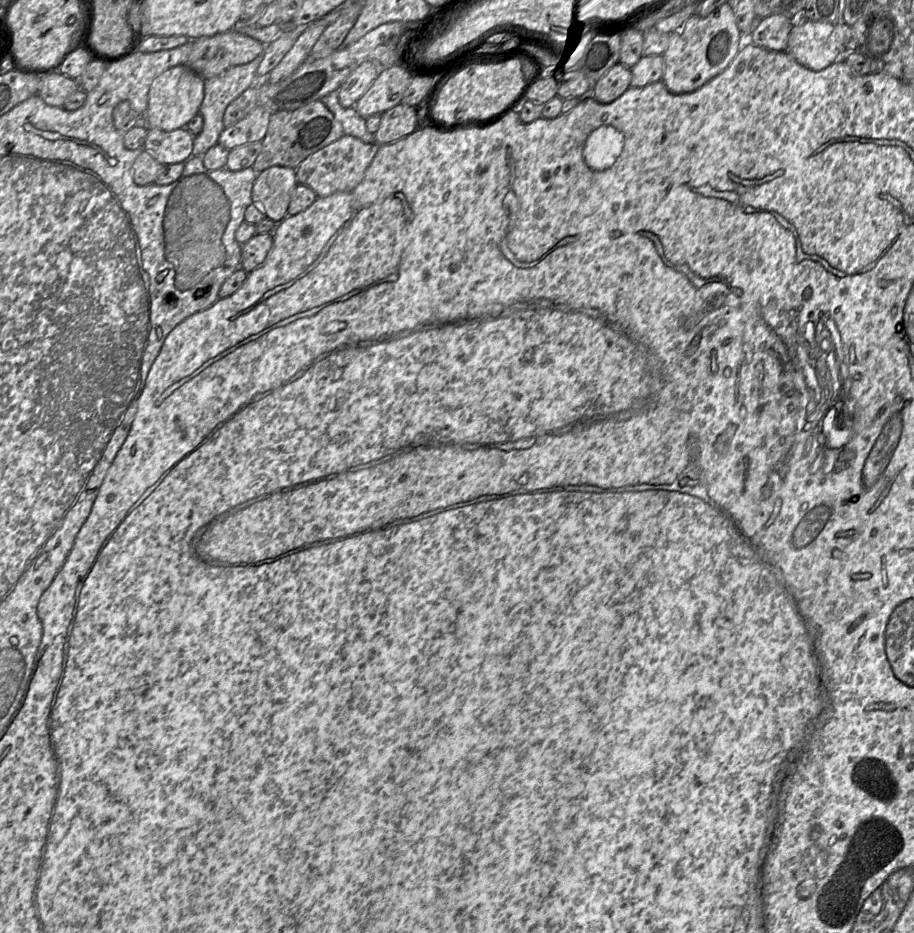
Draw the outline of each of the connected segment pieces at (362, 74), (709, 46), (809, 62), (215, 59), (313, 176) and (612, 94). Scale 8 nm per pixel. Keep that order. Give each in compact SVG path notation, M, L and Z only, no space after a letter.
M371 61L360 64L338 89L338 99L343 107L354 107L378 77L380 68Z
M724 3L706 17L693 15L680 29L670 34L669 47L663 54L662 82L673 94L691 93L721 74L745 43L733 11L733 3Z
M799 18L789 34L786 52L802 66L821 71L846 55L846 31L838 24Z
M230 30L215 36L196 39L188 56L186 66L204 80L218 76L226 70L248 64L263 55L266 45Z
M345 134L300 163L295 169L298 184L310 187L318 197L351 191L363 180L379 146L377 143L365 143L354 136Z
M618 62L595 83L592 96L603 104L613 102L630 87L631 76L631 68Z

